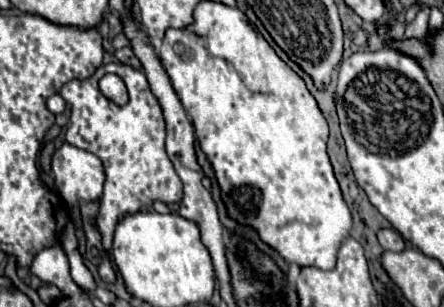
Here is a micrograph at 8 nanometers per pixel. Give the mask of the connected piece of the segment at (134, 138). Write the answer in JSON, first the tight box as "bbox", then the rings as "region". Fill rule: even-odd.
{"bbox":[59,64,183,252],"region":[[[103,64],[93,76],[85,80],[69,80],[63,84],[59,94],[71,108],[69,128],[65,134],[67,142],[97,154],[105,166],[107,180],[103,196],[99,198],[95,226],[101,234],[103,250],[111,252],[113,230],[123,216],[151,208],[155,200],[165,204],[181,202],[183,184],[173,170],[169,156],[165,154],[165,118],[161,118],[161,106],[157,106],[157,98],[153,98],[145,74],[131,68],[129,64]],[[107,72],[123,78],[129,92],[129,102],[125,106],[117,106],[111,100],[105,100],[99,92],[97,82]]]}

